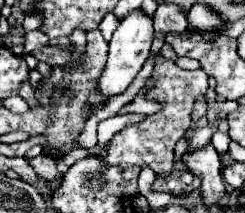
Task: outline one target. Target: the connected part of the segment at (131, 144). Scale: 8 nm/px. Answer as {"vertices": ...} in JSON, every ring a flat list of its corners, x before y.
{"vertices":[[158,56,152,78,156,82,156,88,148,92,148,98,160,102,162,110,154,116,148,116,144,122,124,128,120,134,116,134,110,140,110,150,104,162,120,166,120,168,148,166,158,176,162,176,162,174,168,174,174,166,174,146,190,126,190,114,192,114,192,106,196,98,200,94,206,94,208,90,208,76,204,70,182,70,174,62]]}

